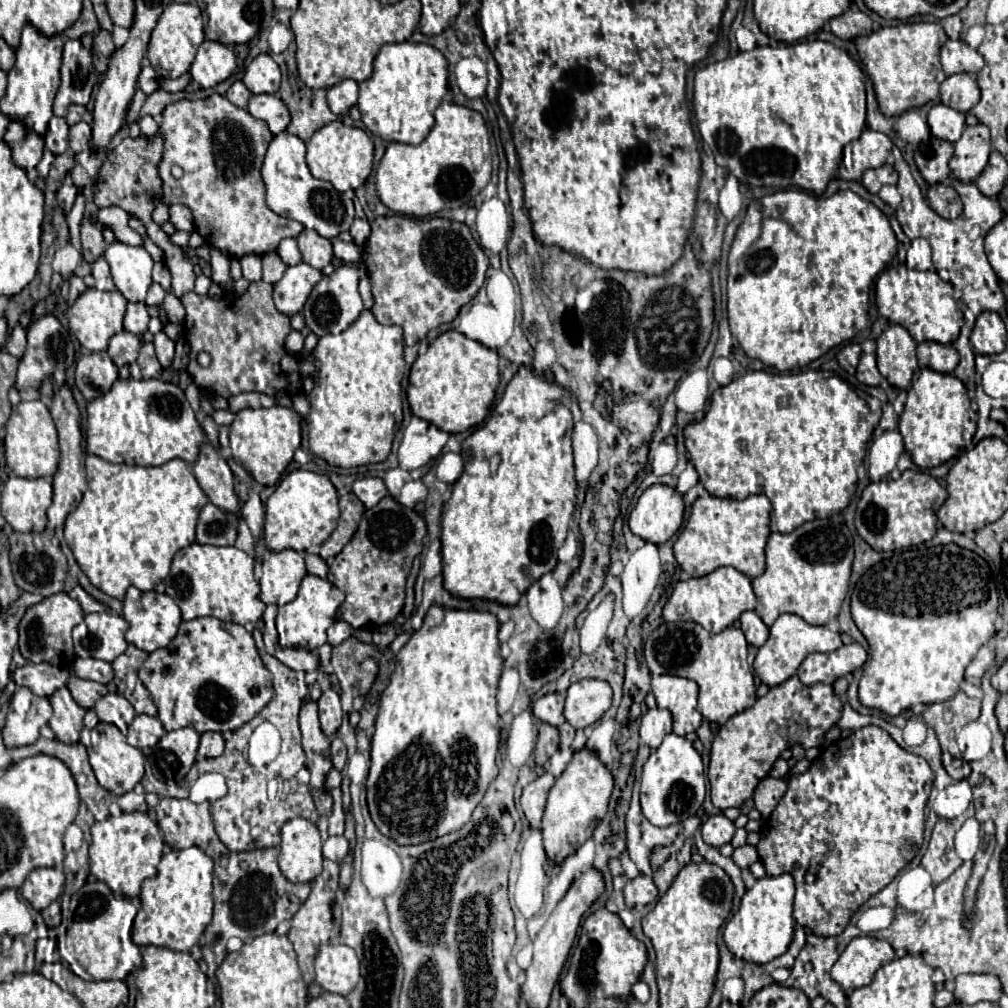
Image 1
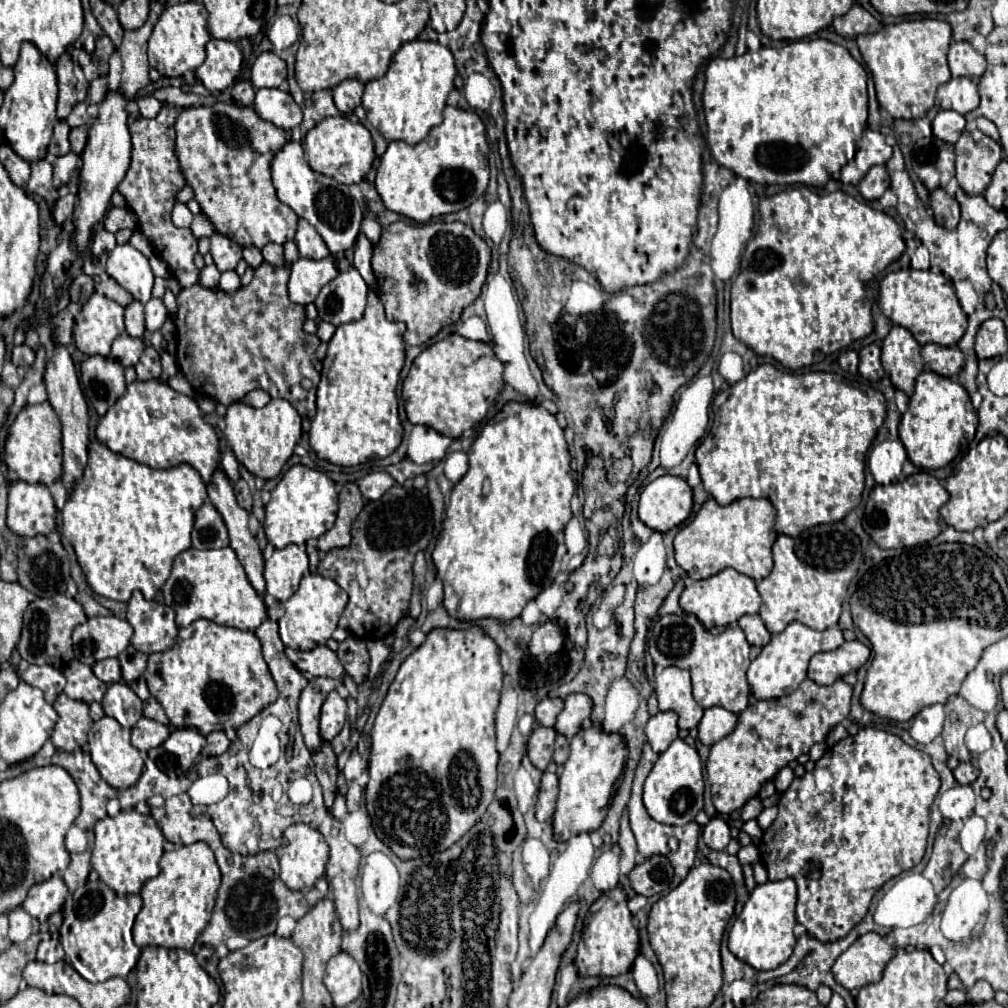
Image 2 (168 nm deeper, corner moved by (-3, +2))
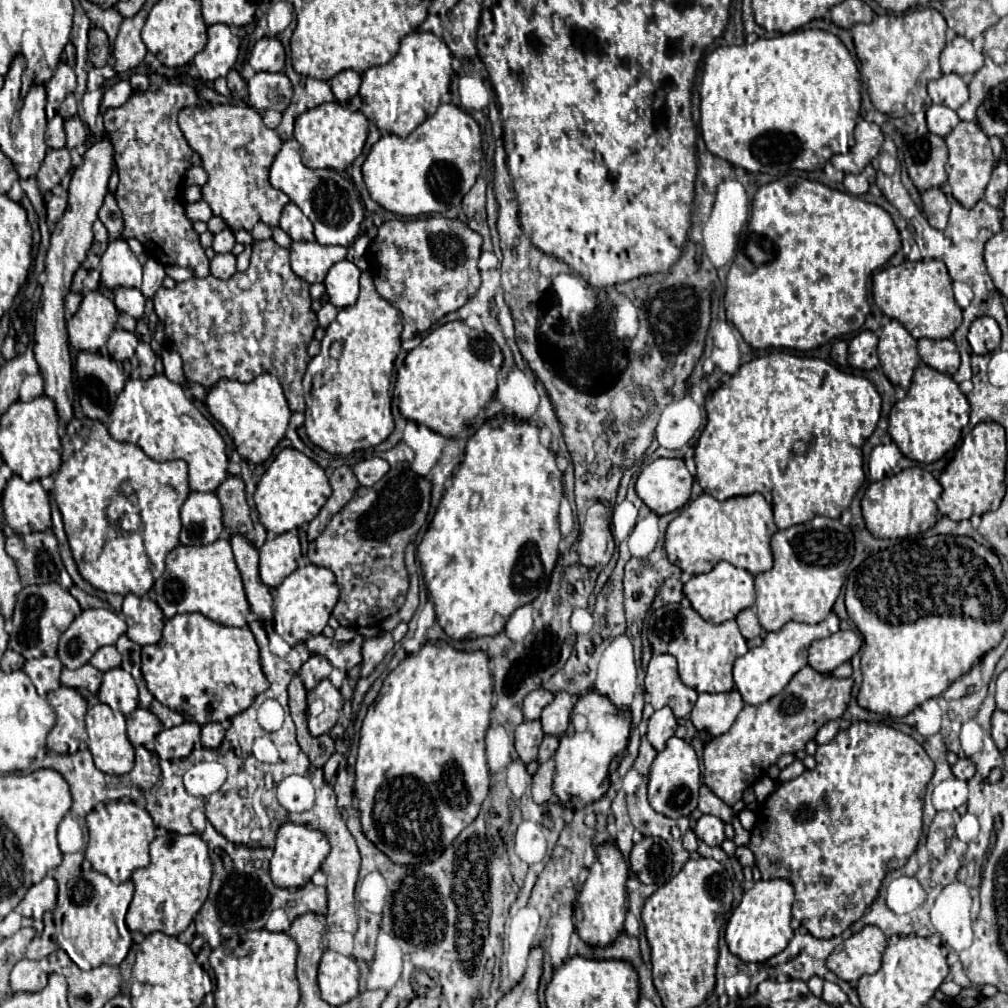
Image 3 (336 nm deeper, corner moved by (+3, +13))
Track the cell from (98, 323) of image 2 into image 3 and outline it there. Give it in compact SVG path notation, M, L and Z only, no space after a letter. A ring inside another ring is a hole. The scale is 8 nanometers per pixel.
M99 291L85 293L77 313L67 321L69 343L79 351L99 351L115 329L117 317L119 311L111 299Z

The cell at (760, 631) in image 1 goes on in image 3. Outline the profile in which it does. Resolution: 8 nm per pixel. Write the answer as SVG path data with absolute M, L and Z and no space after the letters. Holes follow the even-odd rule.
M753 607L743 609L743 611L737 615L737 623L739 623L741 635L743 635L745 639L753 639L753 637L761 635L761 631L763 631L763 627L761 627L761 623L759 623L757 613L755 613Z

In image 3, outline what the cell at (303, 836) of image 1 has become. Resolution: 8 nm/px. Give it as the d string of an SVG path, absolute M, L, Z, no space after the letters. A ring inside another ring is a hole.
M287 821L277 831L275 853L271 859L271 879L277 887L287 887L287 889L301 887L321 867L327 855L329 855L329 841L321 831L311 829L307 825L297 825L297 823Z

